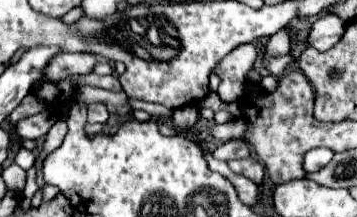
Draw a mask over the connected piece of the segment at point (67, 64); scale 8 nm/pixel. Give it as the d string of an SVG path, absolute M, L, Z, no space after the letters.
M56 53L42 73L48 81L62 81L68 75L88 75L96 59L98 57L92 53Z

